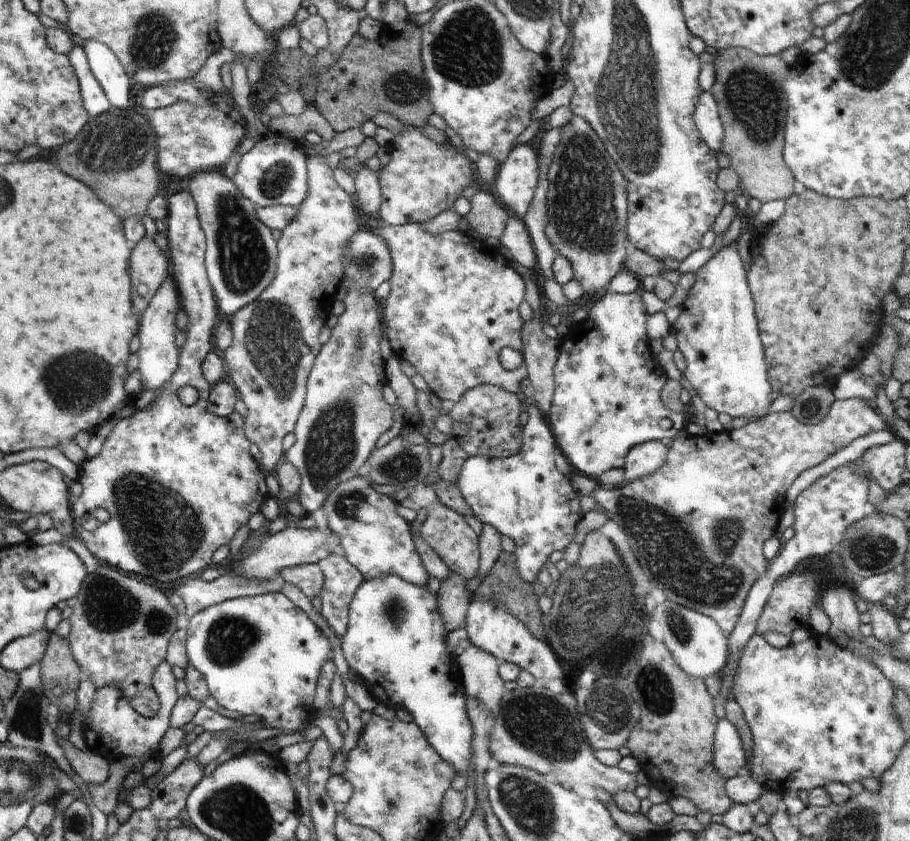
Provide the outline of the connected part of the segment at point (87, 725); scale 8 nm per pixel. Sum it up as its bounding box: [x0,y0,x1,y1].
[84,661,178,760]

